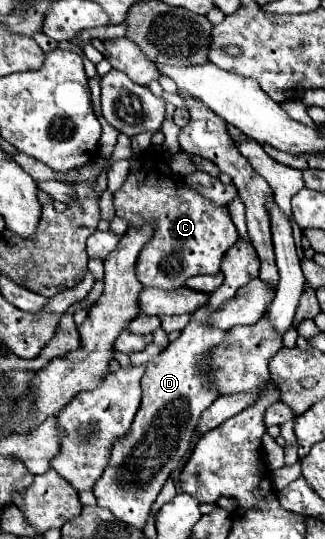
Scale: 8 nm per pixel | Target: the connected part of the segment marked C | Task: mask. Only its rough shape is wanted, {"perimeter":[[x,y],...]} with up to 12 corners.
{"perimeter":[[142,155],[116,215],[154,237],[136,277],[176,289],[216,275],[240,239],[228,209]]}

